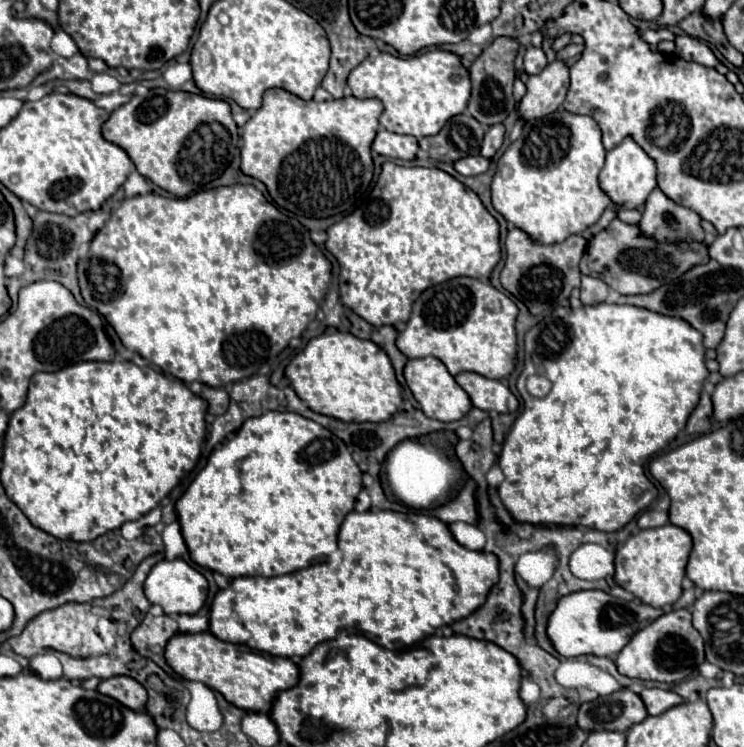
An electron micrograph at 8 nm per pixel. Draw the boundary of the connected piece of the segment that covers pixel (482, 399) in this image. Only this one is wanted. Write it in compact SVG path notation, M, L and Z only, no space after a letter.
M468 371L458 373L454 379L468 393L472 405L482 411L512 413L518 409L518 399L510 393L510 389L502 381L494 381Z

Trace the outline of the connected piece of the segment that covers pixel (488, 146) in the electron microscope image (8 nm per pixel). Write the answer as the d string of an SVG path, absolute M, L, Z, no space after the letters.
M502 123L488 127L484 143L482 143L482 149L480 149L480 155L486 157L486 159L490 159L500 149L502 139L504 139L504 125Z

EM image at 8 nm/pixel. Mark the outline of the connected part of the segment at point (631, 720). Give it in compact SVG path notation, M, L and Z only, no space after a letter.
M620 689L608 697L582 703L578 709L578 727L582 731L620 731L644 721L648 711L642 699L630 689Z

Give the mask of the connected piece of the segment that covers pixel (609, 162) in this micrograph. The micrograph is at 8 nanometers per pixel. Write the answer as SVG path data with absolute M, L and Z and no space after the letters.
M624 139L618 147L606 153L606 163L604 169L600 171L598 183L600 189L610 197L614 207L638 209L640 205L646 203L646 197L656 187L656 165L632 139Z

